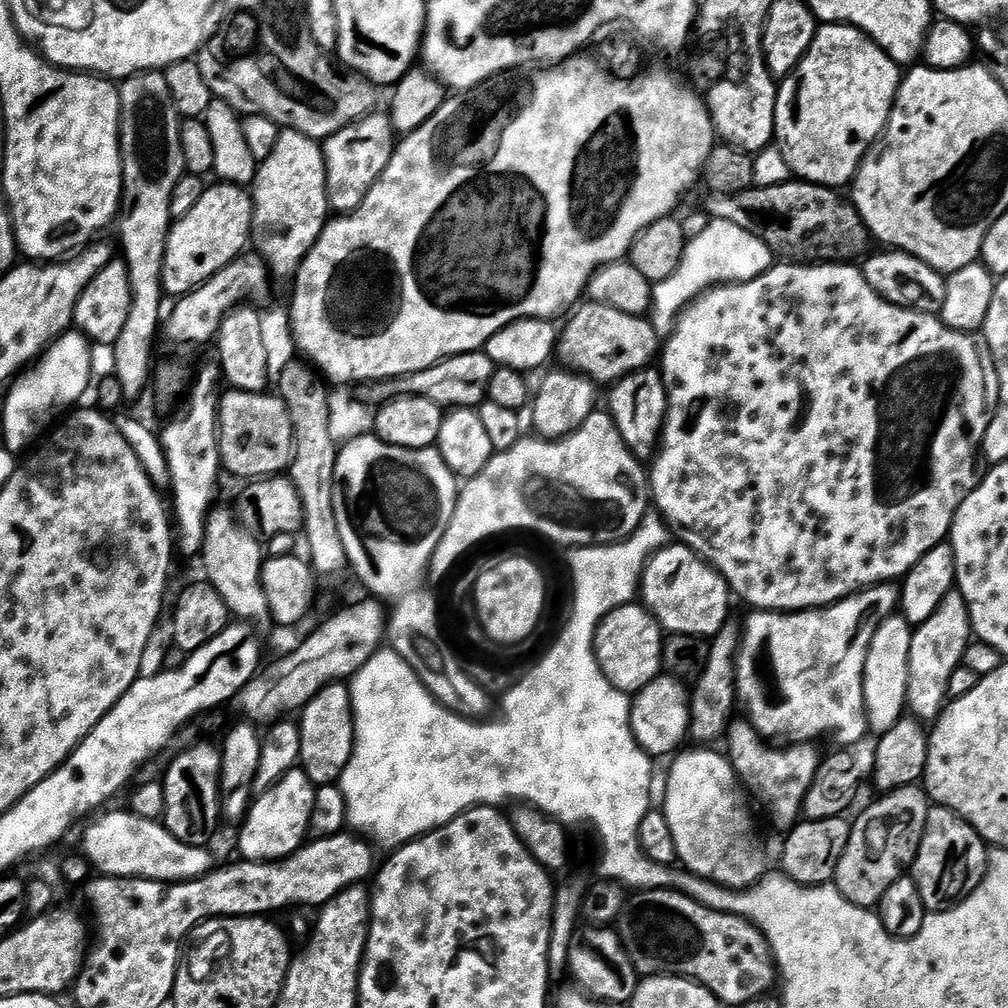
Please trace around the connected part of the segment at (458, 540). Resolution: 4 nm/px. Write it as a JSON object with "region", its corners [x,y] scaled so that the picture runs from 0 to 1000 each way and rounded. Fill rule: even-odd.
{"region":[[[588,407],[577,419],[577,423],[571,428],[560,434],[559,437],[545,438],[539,435],[517,436],[508,445],[501,448],[492,448],[488,457],[480,463],[470,475],[463,477],[456,484],[456,492],[452,496],[450,514],[441,528],[441,532],[448,532],[448,544],[460,544],[467,549],[472,546],[479,536],[484,536],[487,532],[496,532],[499,528],[508,528],[511,524],[517,524],[520,528],[533,528],[536,532],[541,532],[544,536],[549,536],[552,540],[563,540],[564,545],[585,543],[587,541],[614,540],[628,532],[634,524],[640,511],[645,507],[645,472],[641,467],[640,461],[633,456],[629,449],[623,445],[621,438],[614,430],[614,425],[610,421],[610,415],[603,407]]]}

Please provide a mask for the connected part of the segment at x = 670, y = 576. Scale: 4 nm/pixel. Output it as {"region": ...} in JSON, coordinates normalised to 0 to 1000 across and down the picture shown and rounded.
{"region":[[[674,538],[664,539],[648,549],[639,563],[633,587],[639,602],[650,611],[660,628],[695,633],[707,633],[716,625],[724,614],[722,598],[728,595],[717,569]]]}

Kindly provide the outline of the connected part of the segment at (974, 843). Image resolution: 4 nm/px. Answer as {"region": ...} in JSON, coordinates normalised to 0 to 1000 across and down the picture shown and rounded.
{"region":[[[925,800],[921,803],[921,814],[917,830],[909,844],[909,852],[903,858],[903,870],[909,877],[914,895],[922,906],[935,907],[947,897],[957,893],[972,877],[980,859],[981,842],[976,832],[962,818],[953,813],[941,802]]]}

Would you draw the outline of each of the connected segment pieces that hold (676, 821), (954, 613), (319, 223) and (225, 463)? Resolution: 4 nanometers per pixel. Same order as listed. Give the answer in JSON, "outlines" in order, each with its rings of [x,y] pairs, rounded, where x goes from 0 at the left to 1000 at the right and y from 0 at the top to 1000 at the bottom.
{"outlines":[[[[687,740],[684,746],[676,745],[667,754],[672,753],[659,778],[657,807],[668,828],[670,852],[679,856],[675,857],[684,866],[716,880],[740,882],[752,876],[760,865],[758,853],[750,842],[746,806],[726,758],[719,749],[714,747],[713,750],[704,743],[702,740]]],[[[941,589],[928,609],[905,628],[899,702],[908,713],[925,716],[937,705],[937,689],[940,687],[940,678],[943,677],[948,662],[951,664],[955,660],[961,638],[962,620],[958,597],[950,589]]],[[[279,130],[268,157],[257,160],[248,193],[252,203],[249,241],[253,249],[274,274],[293,275],[327,217],[320,146],[299,131]]],[[[232,384],[225,386],[222,394],[217,394],[215,419],[217,421],[217,437],[219,446],[219,461],[223,469],[230,472],[239,472],[242,478],[253,478],[263,474],[274,474],[278,468],[290,459],[290,451],[294,448],[292,423],[288,415],[288,407],[281,392],[269,393],[269,388],[245,389]]]]}

